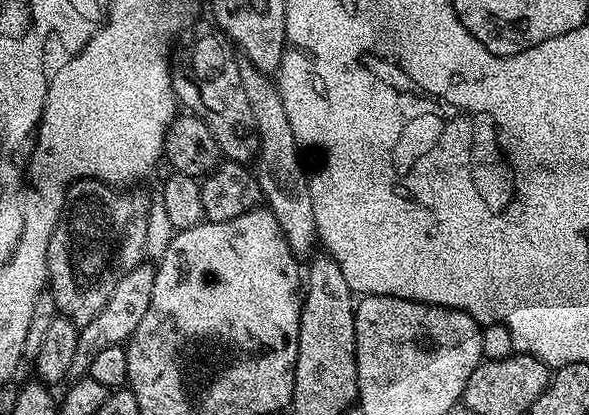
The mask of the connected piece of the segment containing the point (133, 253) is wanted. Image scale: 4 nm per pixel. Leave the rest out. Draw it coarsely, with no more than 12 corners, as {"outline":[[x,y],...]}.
{"outline":[[71,183],[48,290],[80,329],[143,258],[148,207]]}

